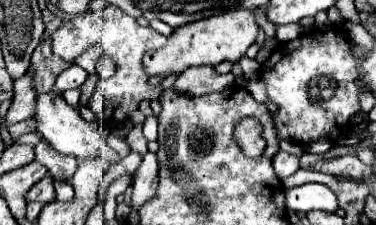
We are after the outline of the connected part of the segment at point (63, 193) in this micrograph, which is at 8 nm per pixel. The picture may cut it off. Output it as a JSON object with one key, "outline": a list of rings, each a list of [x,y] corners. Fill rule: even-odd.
{"outline":[[[54,181],[54,189],[59,201],[70,201],[74,198],[74,189],[68,182]]]}

